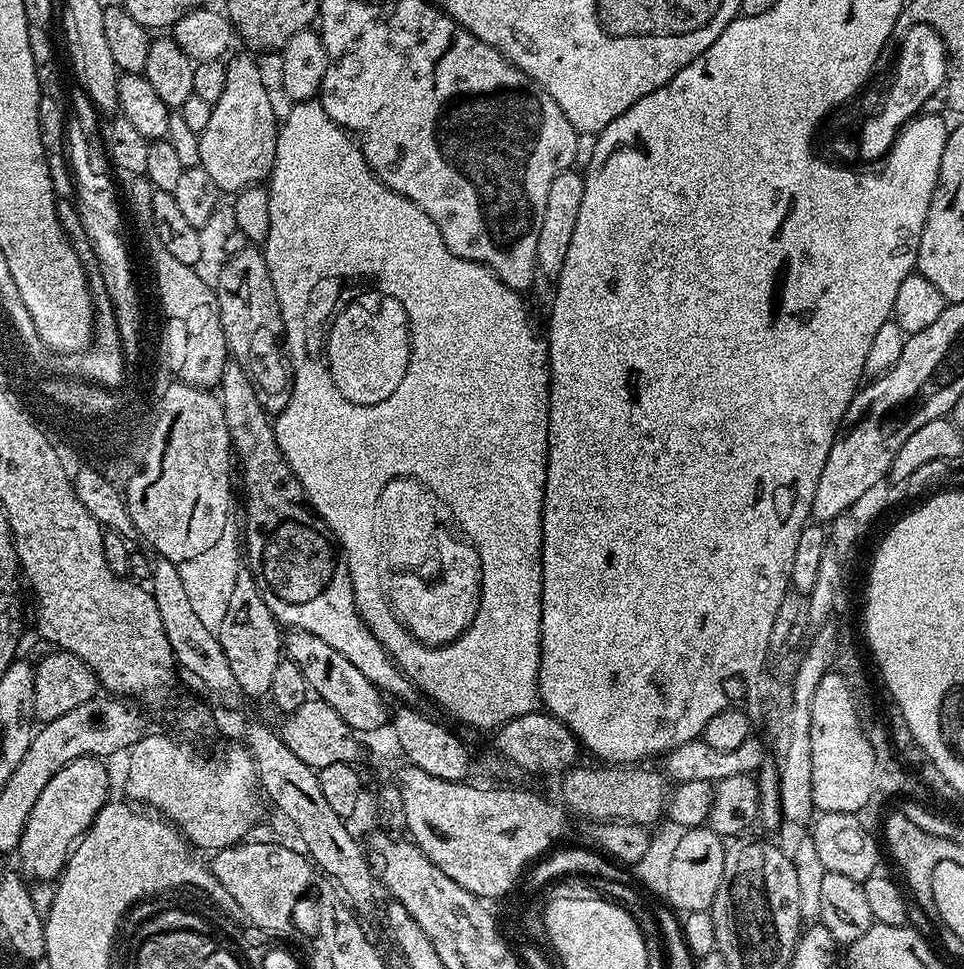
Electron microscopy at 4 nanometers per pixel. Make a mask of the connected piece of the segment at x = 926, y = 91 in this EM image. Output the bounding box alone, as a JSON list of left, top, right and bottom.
[857,24,947,163]

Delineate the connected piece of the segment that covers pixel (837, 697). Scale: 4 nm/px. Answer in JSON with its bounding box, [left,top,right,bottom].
[810,670,874,813]

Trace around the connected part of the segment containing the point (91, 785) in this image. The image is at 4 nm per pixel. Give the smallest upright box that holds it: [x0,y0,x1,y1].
[18,756,110,880]

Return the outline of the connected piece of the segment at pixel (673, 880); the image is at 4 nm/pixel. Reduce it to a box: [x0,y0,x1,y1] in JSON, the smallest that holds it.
[663,826,725,913]

